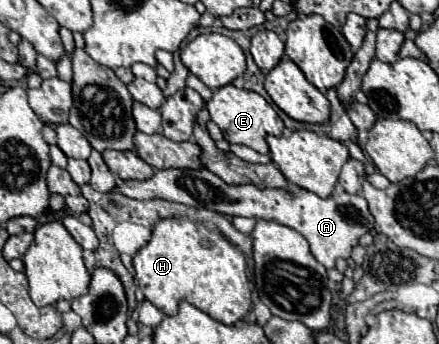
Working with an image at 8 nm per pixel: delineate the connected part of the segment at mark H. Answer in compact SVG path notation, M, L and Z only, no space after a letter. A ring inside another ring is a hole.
M185 217L161 219L153 227L151 241L133 255L133 265L135 265L135 279L143 297L149 303L153 303L157 309L161 309L165 315L175 315L179 301L187 301L195 305L197 309L201 309L203 313L207 313L209 317L225 325L235 325L237 321L249 315L251 291L249 291L249 281L247 281L245 257L219 231L209 231L205 227L199 227L197 223ZM205 241L209 241L211 247L205 247L203 245Z

